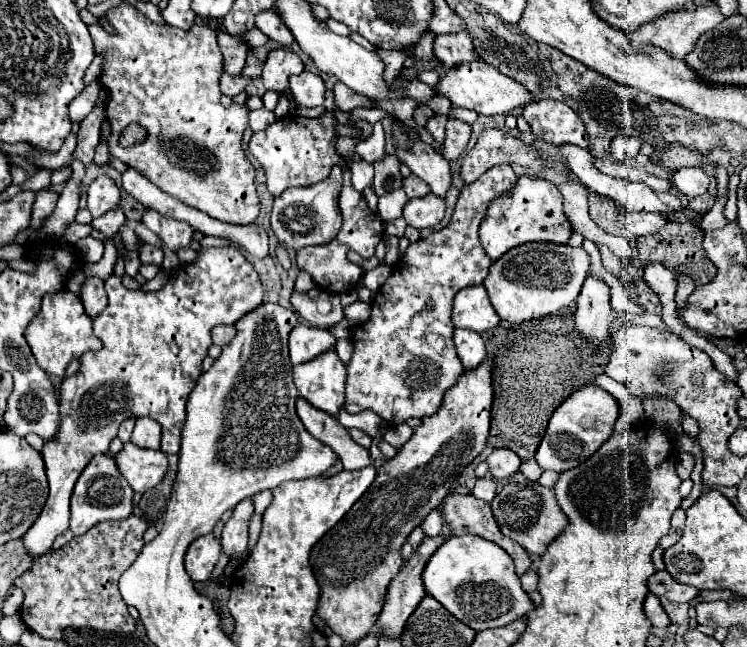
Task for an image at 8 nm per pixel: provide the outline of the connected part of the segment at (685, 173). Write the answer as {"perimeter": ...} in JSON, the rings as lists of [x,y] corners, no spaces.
{"perimeter":[[[682,168],[682,170],[674,172],[672,182],[682,194],[692,198],[692,196],[706,194],[708,184],[710,184],[710,176],[702,168]]]}

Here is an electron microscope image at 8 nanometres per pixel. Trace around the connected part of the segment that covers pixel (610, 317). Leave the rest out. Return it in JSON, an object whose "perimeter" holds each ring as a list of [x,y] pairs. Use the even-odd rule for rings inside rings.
{"perimeter":[[[588,276],[576,300],[574,330],[590,340],[592,346],[600,348],[610,338],[610,326],[616,322],[616,318],[618,316],[610,306],[610,288]]]}

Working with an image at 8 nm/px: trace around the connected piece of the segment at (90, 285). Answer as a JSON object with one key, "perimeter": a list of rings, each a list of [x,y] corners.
{"perimeter":[[[88,276],[82,284],[80,300],[82,300],[82,304],[84,304],[90,318],[98,316],[98,312],[102,312],[102,308],[106,308],[104,282],[98,276]]]}

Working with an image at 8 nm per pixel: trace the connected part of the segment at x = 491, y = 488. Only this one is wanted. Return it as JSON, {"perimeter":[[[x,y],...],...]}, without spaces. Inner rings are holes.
{"perimeter":[[[490,476],[478,478],[476,480],[476,486],[474,486],[474,490],[472,490],[472,496],[480,498],[480,500],[484,500],[484,502],[492,502],[494,496],[496,496],[496,488],[498,488],[498,484],[496,484],[494,478],[490,478]]]}

